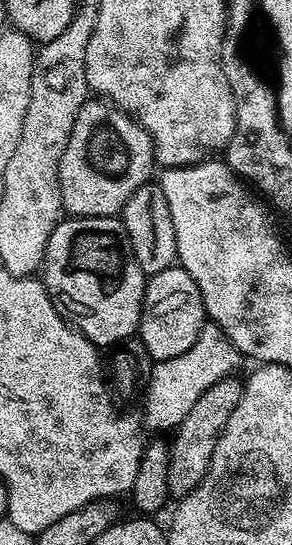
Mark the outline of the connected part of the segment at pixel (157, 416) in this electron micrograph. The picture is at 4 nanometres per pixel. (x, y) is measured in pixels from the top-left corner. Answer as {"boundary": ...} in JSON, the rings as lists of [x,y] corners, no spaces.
{"boundary":[[[204,322],[201,333],[197,333],[197,341],[193,341],[193,349],[189,349],[189,353],[181,353],[181,357],[158,360],[152,366],[151,381],[142,400],[142,426],[148,432],[155,431],[151,433],[174,432],[175,428],[181,425],[181,421],[189,417],[189,409],[197,405],[201,393],[205,393],[205,389],[213,389],[217,381],[234,376],[239,362],[241,356],[239,350],[231,344],[231,338],[216,323]]]}

